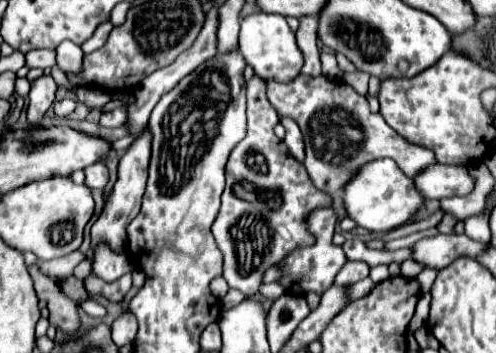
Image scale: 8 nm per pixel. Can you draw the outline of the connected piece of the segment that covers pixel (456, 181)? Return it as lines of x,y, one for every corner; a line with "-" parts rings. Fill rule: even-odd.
428,165
416,177
412,177
416,189
424,199
444,199
454,195
468,195
474,189
474,177
468,173
466,167
454,165

